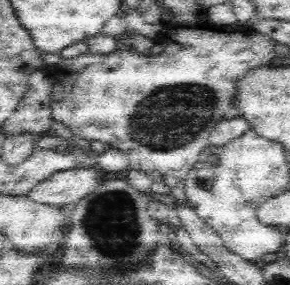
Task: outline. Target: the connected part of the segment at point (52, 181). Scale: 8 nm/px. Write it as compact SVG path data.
M97 167L70 168L52 174L27 195L31 200L44 205L70 209L103 181Z

